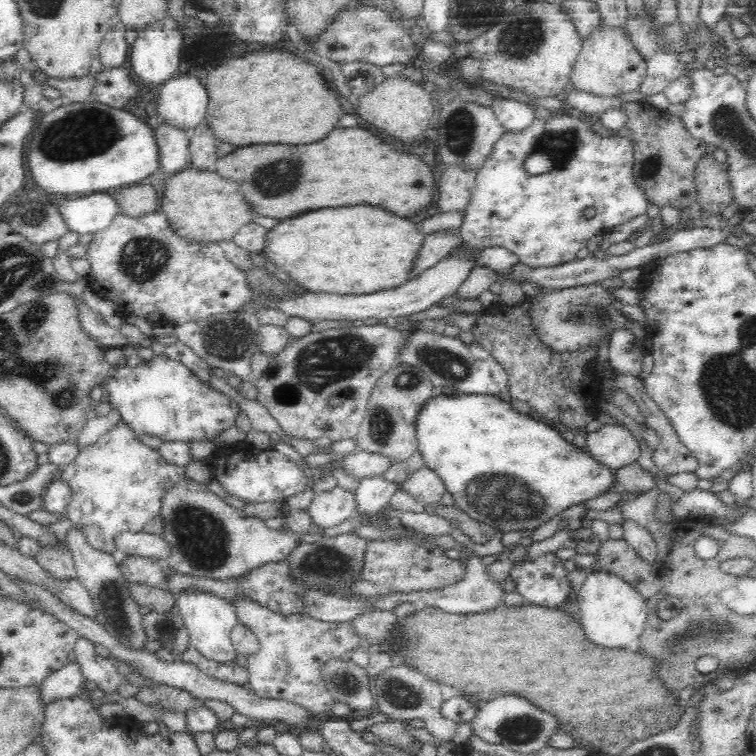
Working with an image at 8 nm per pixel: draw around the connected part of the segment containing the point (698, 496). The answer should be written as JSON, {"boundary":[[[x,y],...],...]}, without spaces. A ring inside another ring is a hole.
{"boundary":[[[699,489],[684,492],[681,498],[672,502],[670,509],[673,518],[680,518],[680,520],[695,514],[703,517],[708,515],[716,521],[730,521],[738,520],[746,512],[746,508],[738,509],[736,504],[734,507],[726,507],[712,492]]]}

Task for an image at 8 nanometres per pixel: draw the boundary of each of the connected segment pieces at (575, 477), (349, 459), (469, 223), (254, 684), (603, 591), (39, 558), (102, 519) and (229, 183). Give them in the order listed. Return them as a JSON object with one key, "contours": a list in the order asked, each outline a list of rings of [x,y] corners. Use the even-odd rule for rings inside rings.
{"contours":[[[[444,392],[430,398],[417,416],[416,437],[424,466],[442,480],[445,491],[454,498],[454,506],[502,533],[536,529],[562,511],[608,493],[617,484],[615,471],[597,462],[587,450],[566,442],[550,422],[512,410],[498,395],[448,396]]],[[[361,450],[348,454],[342,462],[344,466],[340,469],[361,480],[383,475],[393,465],[393,460],[382,454]]],[[[566,109],[564,112],[552,112],[549,117],[534,119],[525,129],[519,131],[504,131],[500,138],[493,144],[489,155],[480,165],[475,176],[475,183],[470,193],[468,206],[465,208],[463,223],[461,224],[461,240],[463,245],[467,247],[480,247],[480,249],[498,246],[506,248],[506,250],[516,254],[520,263],[530,268],[544,268],[544,266],[558,266],[576,259],[576,252],[586,247],[586,243],[592,236],[602,234],[604,231],[612,230],[618,224],[624,224],[631,218],[646,213],[646,193],[642,188],[634,183],[632,177],[632,164],[634,164],[634,143],[624,135],[612,135],[606,137],[598,135],[588,125],[588,116],[580,113],[574,113],[572,110]],[[588,206],[595,208],[596,214],[590,219],[586,219],[582,215],[582,211]]],[[[238,595],[231,601],[239,622],[246,625],[259,642],[258,650],[246,655],[245,666],[249,674],[246,687],[260,698],[288,701],[314,715],[331,716],[336,701],[326,690],[320,669],[327,660],[340,658],[346,650],[362,644],[354,625],[350,621],[326,622],[303,613],[284,616],[246,595]]],[[[606,570],[591,571],[578,592],[578,619],[586,636],[608,648],[638,648],[634,640],[640,638],[648,618],[647,599],[620,576]]],[[[66,542],[42,547],[36,553],[35,560],[51,576],[59,580],[72,580],[72,578],[77,578],[73,556]]],[[[120,420],[106,434],[100,436],[97,442],[79,450],[76,459],[63,467],[57,477],[68,482],[72,492],[71,502],[66,508],[66,518],[82,530],[92,548],[117,554],[113,536],[122,531],[142,532],[149,520],[159,516],[164,494],[172,490],[185,473],[184,467],[169,464],[161,458],[156,449],[144,445],[131,426]]],[[[194,167],[167,176],[159,210],[168,217],[179,236],[201,243],[233,240],[241,226],[254,216],[236,181],[224,179],[212,169]]]]}

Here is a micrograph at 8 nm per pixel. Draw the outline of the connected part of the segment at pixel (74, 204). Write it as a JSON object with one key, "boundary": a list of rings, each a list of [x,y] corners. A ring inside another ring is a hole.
{"boundary":[[[95,192],[87,195],[70,196],[68,202],[59,206],[69,231],[79,235],[94,235],[104,230],[120,213],[120,205],[112,192]]]}

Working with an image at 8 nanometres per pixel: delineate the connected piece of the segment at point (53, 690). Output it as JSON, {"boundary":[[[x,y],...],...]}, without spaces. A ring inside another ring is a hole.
{"boundary":[[[67,662],[38,685],[40,697],[45,704],[50,704],[52,701],[79,694],[83,681],[84,675],[80,663]]]}

